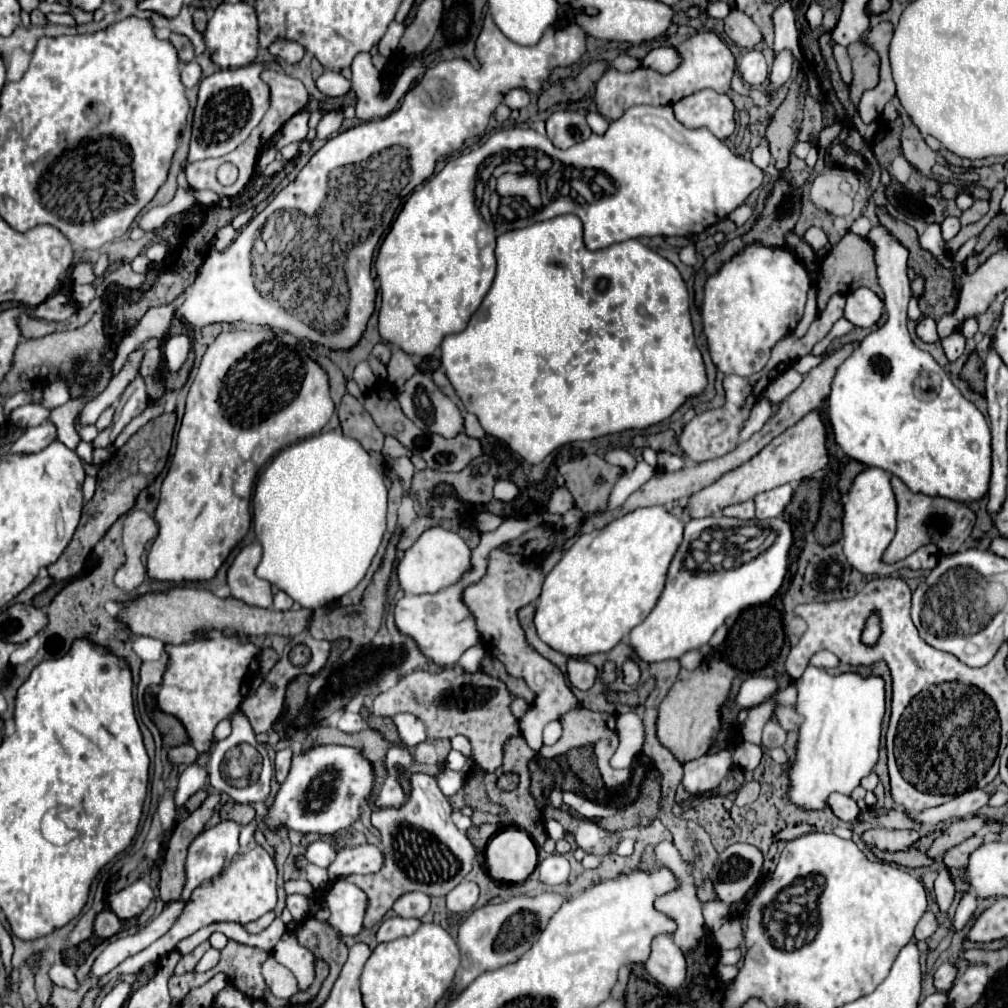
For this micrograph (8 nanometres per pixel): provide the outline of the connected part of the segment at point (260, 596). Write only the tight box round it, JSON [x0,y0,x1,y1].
[227,543,273,607]

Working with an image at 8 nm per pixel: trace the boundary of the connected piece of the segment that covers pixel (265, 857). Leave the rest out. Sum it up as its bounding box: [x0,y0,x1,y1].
[101,847,277,983]

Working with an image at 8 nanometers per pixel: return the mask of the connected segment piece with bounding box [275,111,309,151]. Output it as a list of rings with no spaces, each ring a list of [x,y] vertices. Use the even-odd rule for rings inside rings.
[[[301,111],[297,115],[293,115],[281,129],[281,135],[275,143],[275,149],[281,151],[285,145],[289,143],[299,143],[305,139],[307,135],[307,119],[309,119],[309,113],[307,111]]]

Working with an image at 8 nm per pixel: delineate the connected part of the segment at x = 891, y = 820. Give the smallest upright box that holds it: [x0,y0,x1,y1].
[857,811,921,829]

